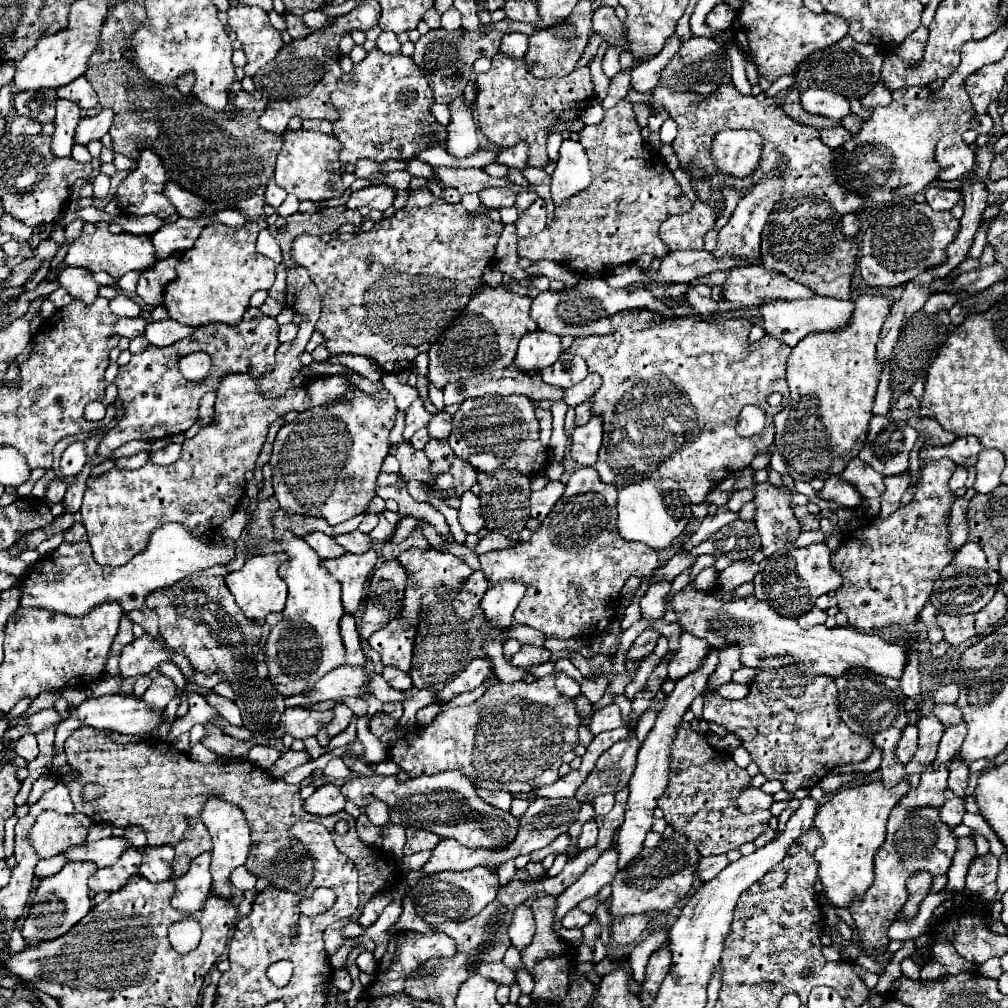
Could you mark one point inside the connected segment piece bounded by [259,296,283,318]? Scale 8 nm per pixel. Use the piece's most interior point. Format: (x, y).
(271, 308)

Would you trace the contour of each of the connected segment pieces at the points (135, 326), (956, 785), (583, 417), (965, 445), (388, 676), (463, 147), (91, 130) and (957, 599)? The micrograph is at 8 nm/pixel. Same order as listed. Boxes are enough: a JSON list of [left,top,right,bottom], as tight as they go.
[[115,316,147,338],[949,756,969,796],[575,398,593,426],[919,436,983,466],[383,666,413,690],[447,98,479,158],[75,110,113,146],[931,542,999,616]]

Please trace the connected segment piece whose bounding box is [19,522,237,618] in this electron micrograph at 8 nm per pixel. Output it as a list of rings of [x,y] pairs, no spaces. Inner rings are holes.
[[[163,524],[159,528],[155,528],[151,532],[149,544],[143,552],[135,554],[127,564],[111,568],[111,566],[101,566],[93,560],[91,554],[91,546],[89,542],[61,542],[59,548],[55,548],[47,558],[41,558],[39,562],[35,562],[31,566],[31,570],[19,580],[19,590],[21,590],[21,598],[19,598],[19,608],[45,608],[51,610],[55,614],[65,614],[65,616],[87,616],[95,606],[107,602],[107,600],[117,600],[121,610],[127,614],[131,610],[137,610],[143,606],[143,600],[147,598],[147,594],[151,594],[153,590],[159,588],[169,588],[175,582],[179,582],[185,576],[191,576],[195,572],[203,572],[215,564],[231,564],[235,560],[237,554],[237,542],[235,546],[229,546],[227,540],[223,538],[201,538],[201,536],[193,536],[187,526],[179,526],[179,524]]]

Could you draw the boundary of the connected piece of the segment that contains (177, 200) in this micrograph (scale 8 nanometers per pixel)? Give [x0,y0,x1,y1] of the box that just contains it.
[163,180,207,218]

